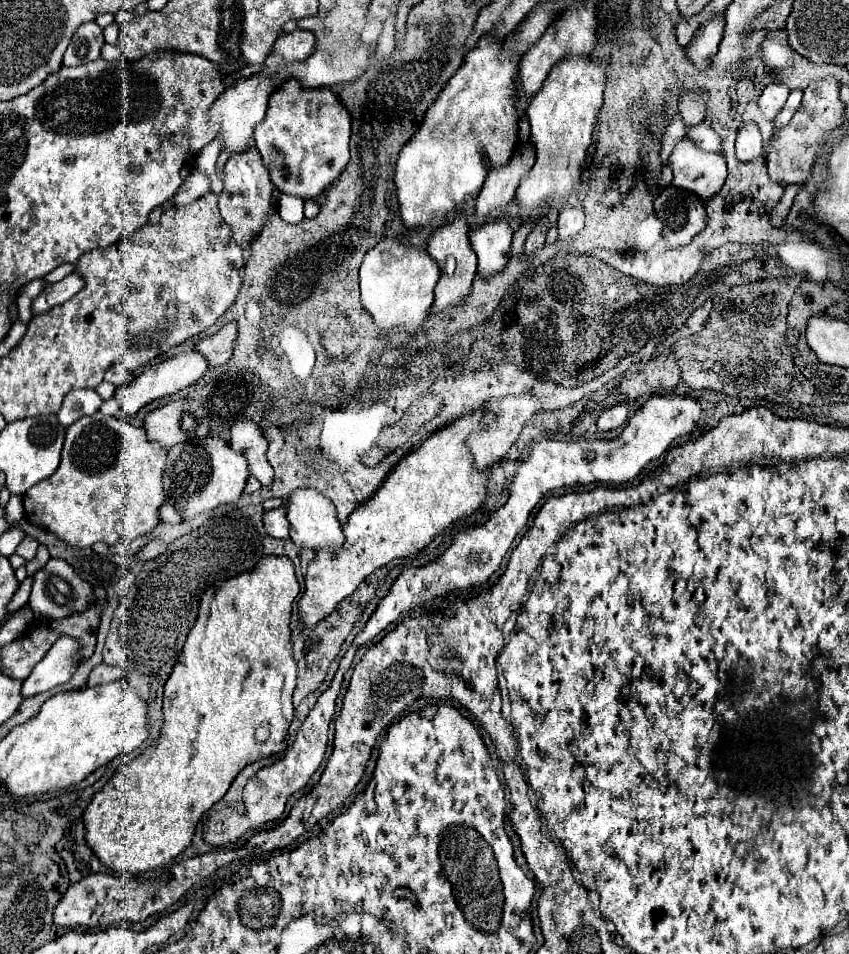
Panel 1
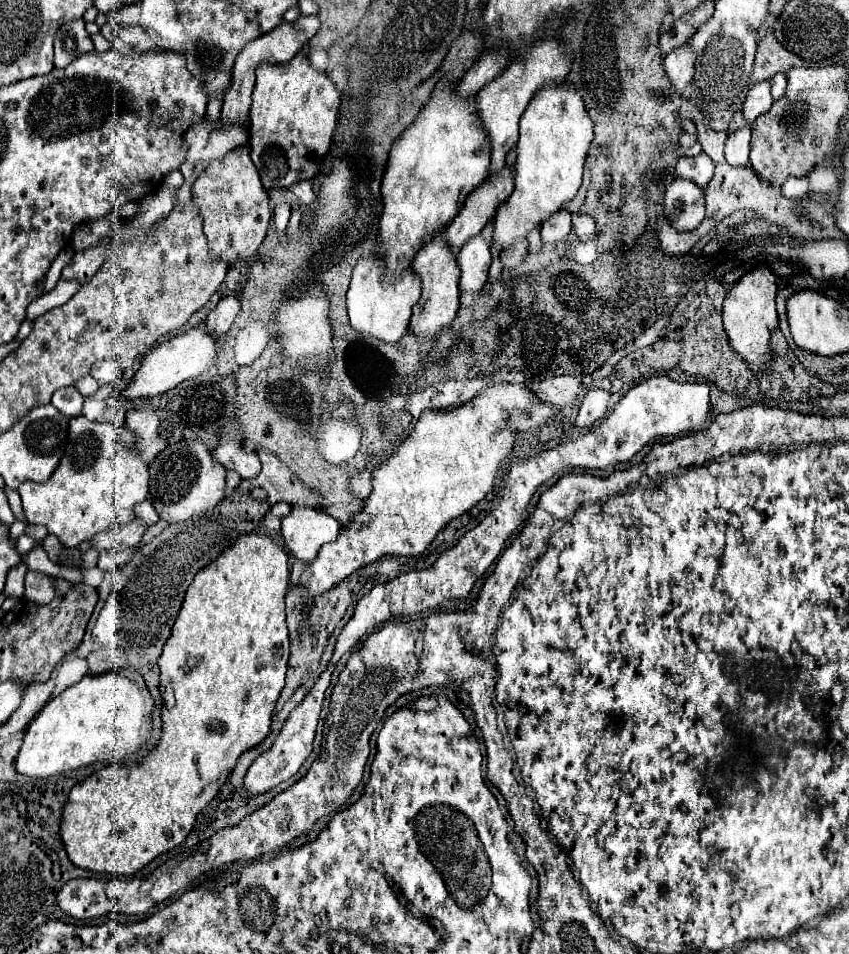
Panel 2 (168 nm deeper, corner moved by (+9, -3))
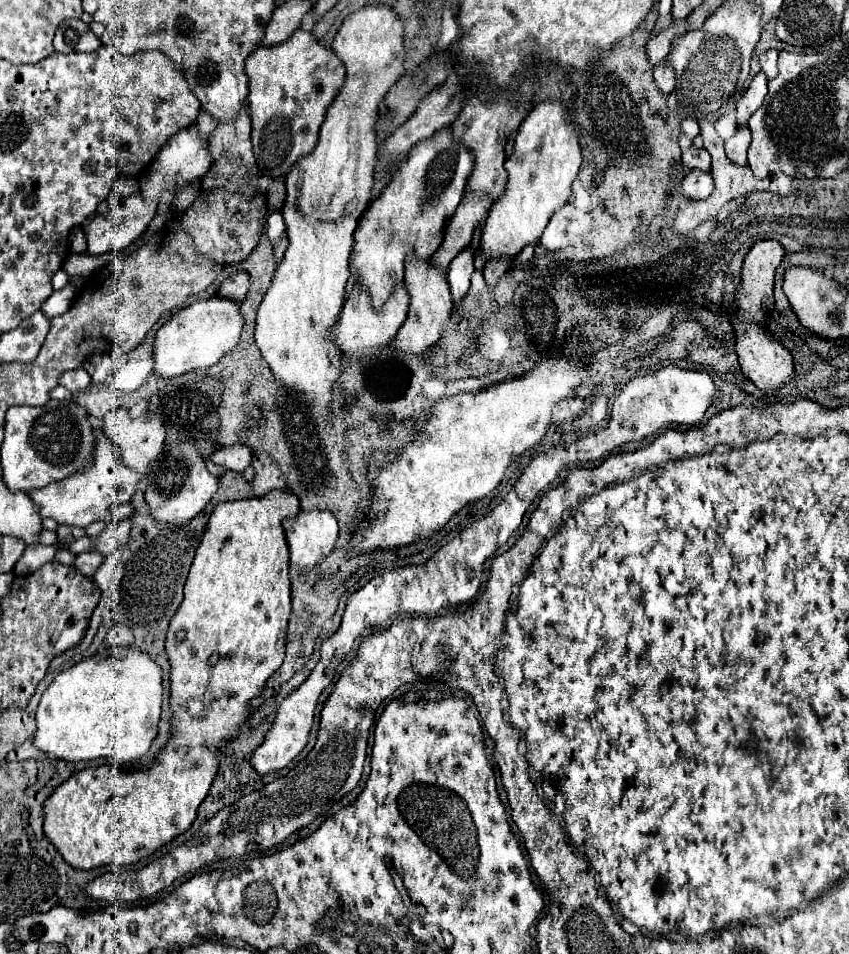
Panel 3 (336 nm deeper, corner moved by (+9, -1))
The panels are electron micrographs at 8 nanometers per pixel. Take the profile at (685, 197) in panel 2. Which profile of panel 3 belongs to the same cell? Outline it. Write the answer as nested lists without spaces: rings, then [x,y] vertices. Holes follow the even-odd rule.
[[[693,169],[685,179],[683,179],[683,195],[699,201],[699,199],[707,199],[713,191],[715,183],[713,183],[713,175],[709,171],[699,171]]]

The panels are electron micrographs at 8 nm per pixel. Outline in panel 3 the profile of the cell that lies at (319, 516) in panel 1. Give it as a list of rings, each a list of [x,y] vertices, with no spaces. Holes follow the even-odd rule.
[[[299,511],[297,517],[283,521],[291,567],[309,569],[321,563],[335,547],[337,519],[329,511]]]

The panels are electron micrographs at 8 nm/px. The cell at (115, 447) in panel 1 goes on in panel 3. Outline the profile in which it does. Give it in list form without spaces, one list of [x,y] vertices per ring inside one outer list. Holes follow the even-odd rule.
[[[95,423],[95,437],[95,459],[89,469],[75,477],[67,477],[59,483],[51,483],[43,489],[37,489],[35,493],[29,493],[29,497],[41,507],[41,517],[51,517],[59,525],[87,527],[93,521],[105,521],[111,505],[127,503],[131,499],[141,479],[141,473],[135,473],[121,463],[115,447],[111,447],[111,441],[107,441],[105,433],[101,433],[99,423]]]

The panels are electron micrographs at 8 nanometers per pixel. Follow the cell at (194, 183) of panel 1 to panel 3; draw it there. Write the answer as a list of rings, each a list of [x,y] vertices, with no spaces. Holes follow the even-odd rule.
[[[111,191],[107,195],[107,199],[103,199],[99,203],[95,213],[83,221],[83,231],[85,231],[87,243],[89,243],[87,255],[103,255],[107,251],[117,251],[117,249],[129,247],[135,239],[139,239],[143,235],[143,231],[147,229],[149,221],[155,215],[155,211],[157,211],[157,205],[143,201],[141,193],[121,197],[115,191]]]

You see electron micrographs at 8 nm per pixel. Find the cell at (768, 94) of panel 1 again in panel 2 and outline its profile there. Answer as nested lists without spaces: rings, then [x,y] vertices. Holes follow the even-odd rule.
[[[761,81],[757,85],[751,87],[751,91],[747,93],[745,105],[743,105],[743,115],[749,123],[753,123],[759,115],[765,115],[773,105],[771,99],[771,85],[769,81]]]

